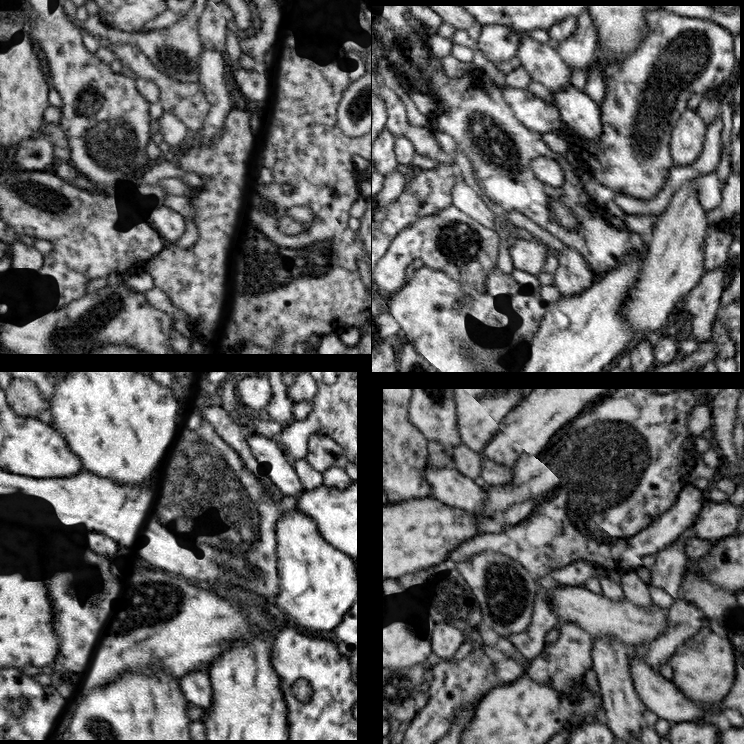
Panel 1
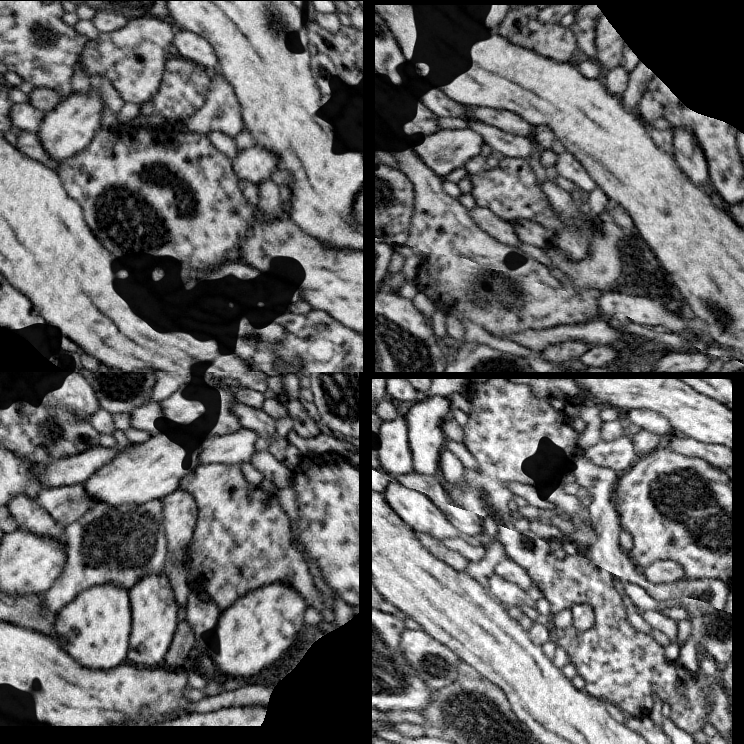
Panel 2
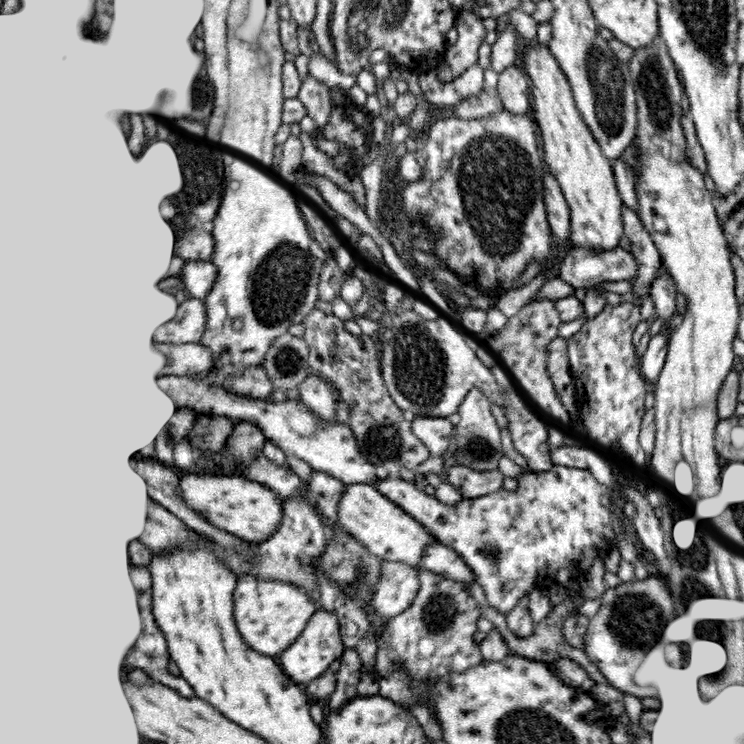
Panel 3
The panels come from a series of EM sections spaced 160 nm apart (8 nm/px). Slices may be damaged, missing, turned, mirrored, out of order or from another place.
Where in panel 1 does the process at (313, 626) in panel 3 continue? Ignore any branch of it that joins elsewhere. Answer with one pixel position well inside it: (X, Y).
(403, 637)

